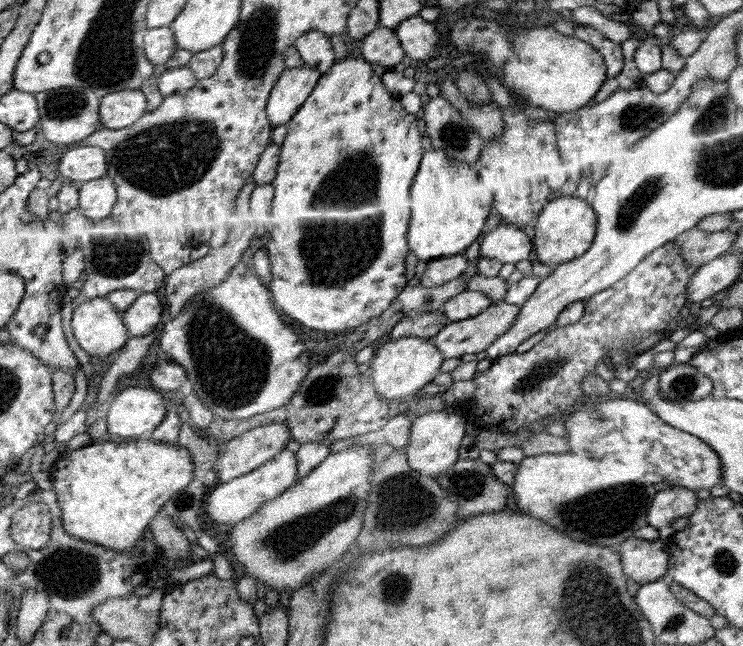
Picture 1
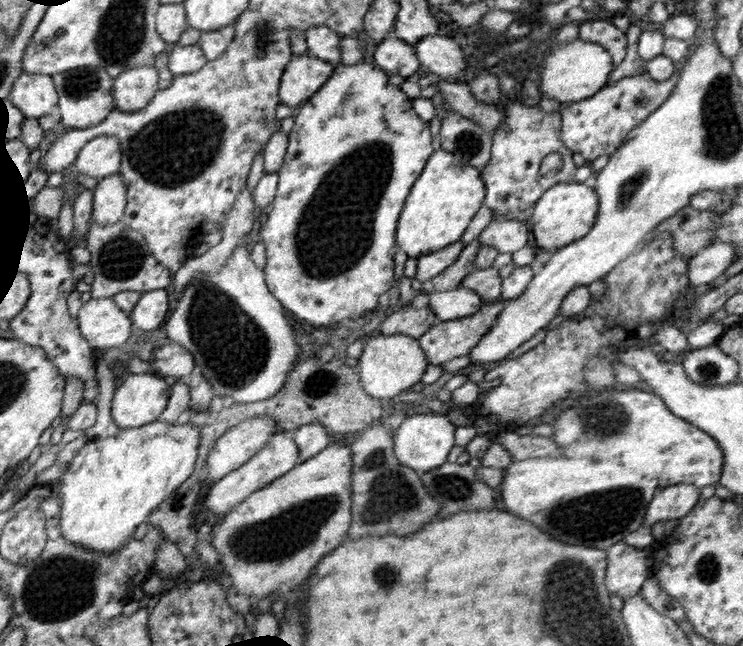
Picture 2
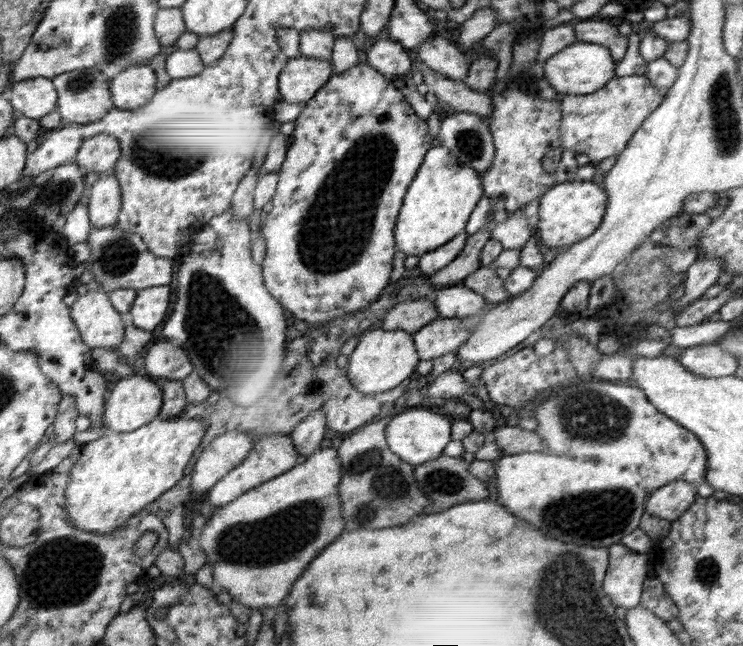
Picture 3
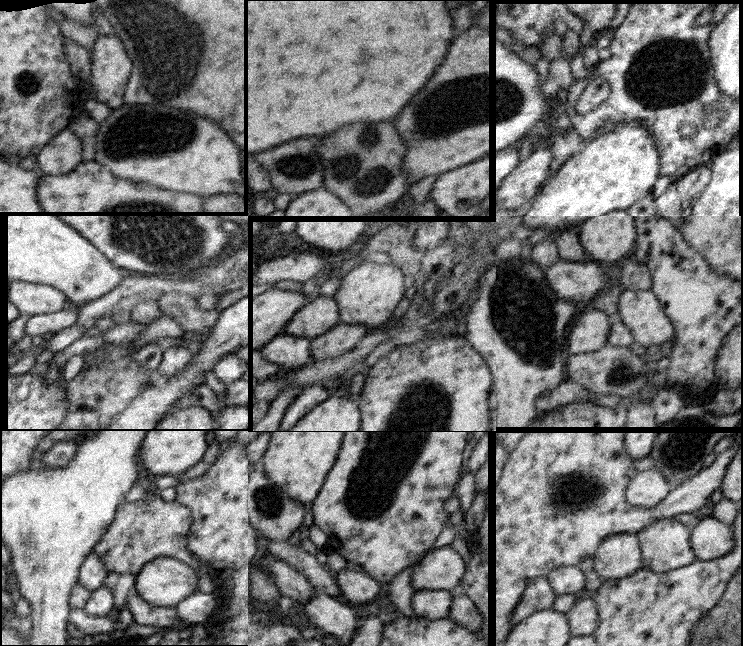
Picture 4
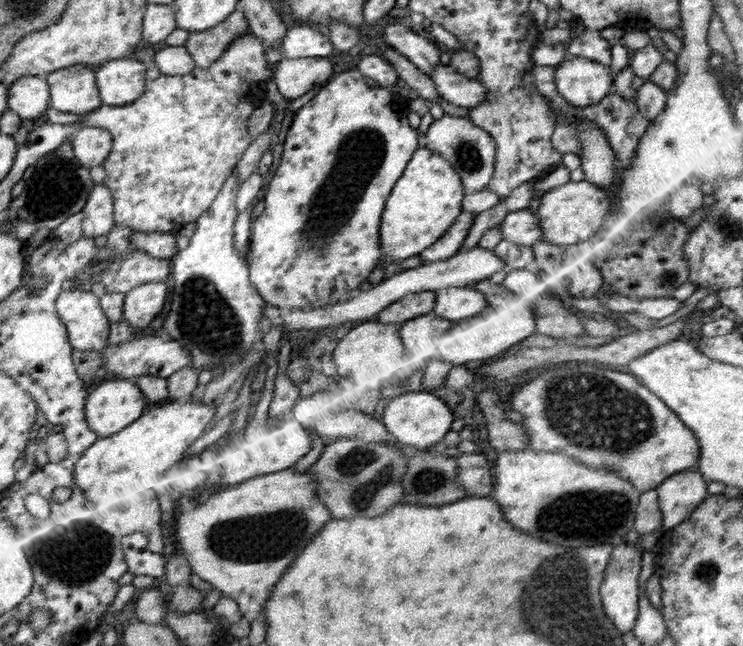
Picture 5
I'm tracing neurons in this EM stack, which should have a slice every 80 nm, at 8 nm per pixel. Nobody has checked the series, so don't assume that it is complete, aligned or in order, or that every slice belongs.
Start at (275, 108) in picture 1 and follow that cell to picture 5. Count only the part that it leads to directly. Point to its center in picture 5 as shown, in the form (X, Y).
(294, 78)

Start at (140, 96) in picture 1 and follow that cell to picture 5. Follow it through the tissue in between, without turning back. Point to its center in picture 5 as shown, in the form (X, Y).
(123, 81)

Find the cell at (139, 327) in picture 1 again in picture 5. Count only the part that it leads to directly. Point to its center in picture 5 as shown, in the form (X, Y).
(142, 305)

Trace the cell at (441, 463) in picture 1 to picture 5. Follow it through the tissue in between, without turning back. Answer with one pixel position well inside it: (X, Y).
(419, 420)

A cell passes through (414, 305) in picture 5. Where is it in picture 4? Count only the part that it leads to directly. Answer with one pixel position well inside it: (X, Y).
(340, 338)

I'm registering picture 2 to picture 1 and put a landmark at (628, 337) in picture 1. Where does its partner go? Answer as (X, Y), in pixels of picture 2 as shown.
(641, 324)

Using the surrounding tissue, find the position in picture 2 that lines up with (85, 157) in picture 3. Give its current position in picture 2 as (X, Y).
(87, 159)

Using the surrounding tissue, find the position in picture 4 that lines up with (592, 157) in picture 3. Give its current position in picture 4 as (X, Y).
(157, 494)

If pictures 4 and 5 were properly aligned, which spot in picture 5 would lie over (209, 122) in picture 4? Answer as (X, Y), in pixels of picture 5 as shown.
(526, 526)

